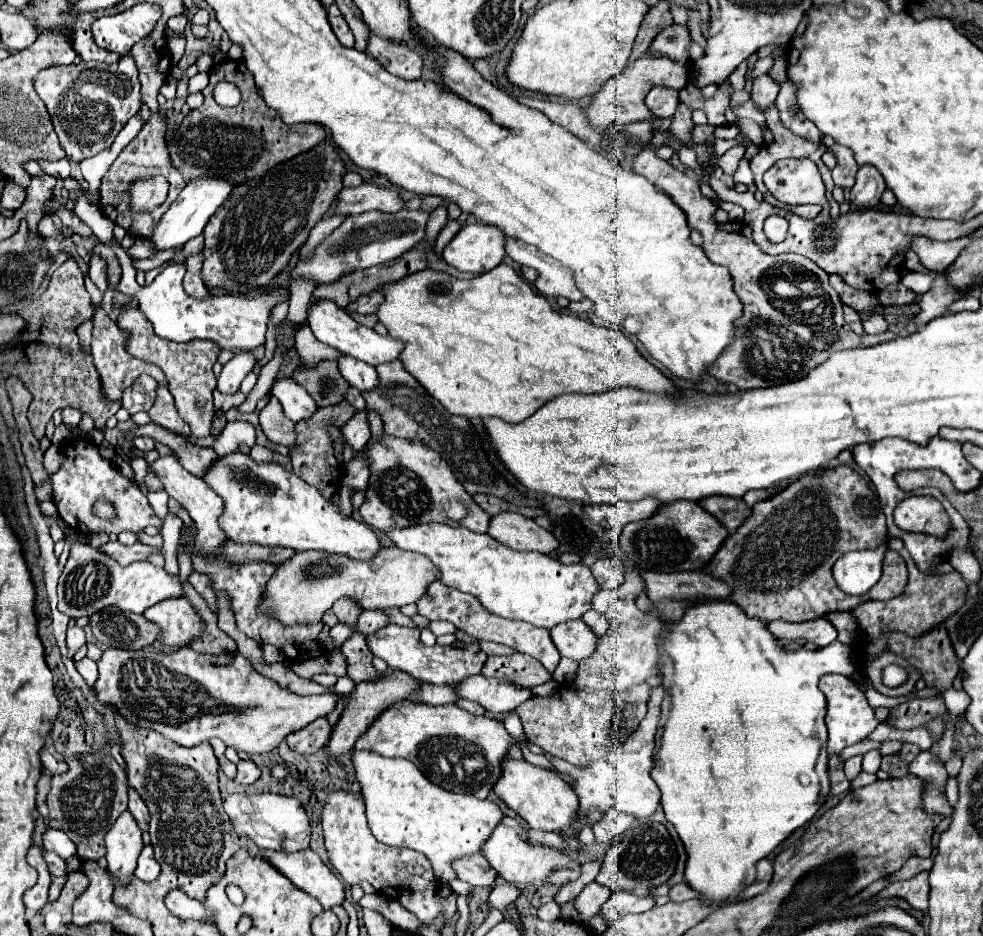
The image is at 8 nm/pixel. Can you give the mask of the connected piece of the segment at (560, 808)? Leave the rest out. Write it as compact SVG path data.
M505 758L503 772L497 780L493 792L513 810L517 812L533 830L553 830L553 832L571 832L573 812L577 810L579 796L577 792L559 776L557 770L541 768L525 758Z

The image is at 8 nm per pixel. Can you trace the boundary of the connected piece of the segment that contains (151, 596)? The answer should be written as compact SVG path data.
M73 544L69 560L59 578L59 612L69 618L93 616L109 606L143 614L145 608L165 598L181 596L181 582L177 576L169 576L163 568L155 568L151 562L133 562L127 568L119 566L111 556L91 548L89 544Z

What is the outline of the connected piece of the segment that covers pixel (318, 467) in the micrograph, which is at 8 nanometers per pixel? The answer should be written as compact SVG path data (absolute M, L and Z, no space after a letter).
M341 402L337 406L319 408L319 412L315 412L315 416L311 416L309 420L303 420L295 426L297 442L295 442L293 448L289 448L293 472L297 476L301 476L301 480L305 480L307 484L315 486L325 500L331 500L335 496L335 492L339 490L339 484L341 484L339 482L341 480L341 470L337 468L337 462L335 462L333 444L331 444L331 438L327 434L327 424L337 422L337 426L341 426L341 424L345 424L345 420L349 420L349 416L353 416L353 412L355 412L355 408L351 404Z

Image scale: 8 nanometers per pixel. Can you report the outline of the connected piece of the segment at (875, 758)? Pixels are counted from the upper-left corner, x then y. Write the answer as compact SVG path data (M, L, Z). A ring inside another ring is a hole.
M877 749L870 750L863 756L862 768L864 768L865 771L868 771L869 768L869 773L871 774L876 774L880 769L882 756L878 752L879 750Z

